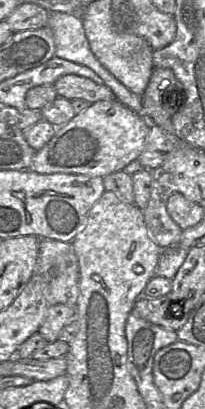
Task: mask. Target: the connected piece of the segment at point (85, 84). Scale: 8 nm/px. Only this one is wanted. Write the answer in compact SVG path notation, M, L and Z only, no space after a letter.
M74 74L61 76L53 85L58 96L68 100L83 99L94 103L116 99L115 94L107 85L97 84L91 79Z

